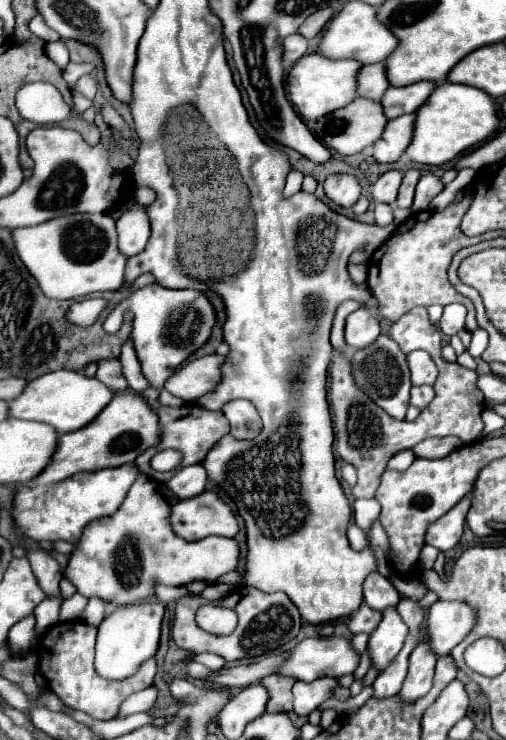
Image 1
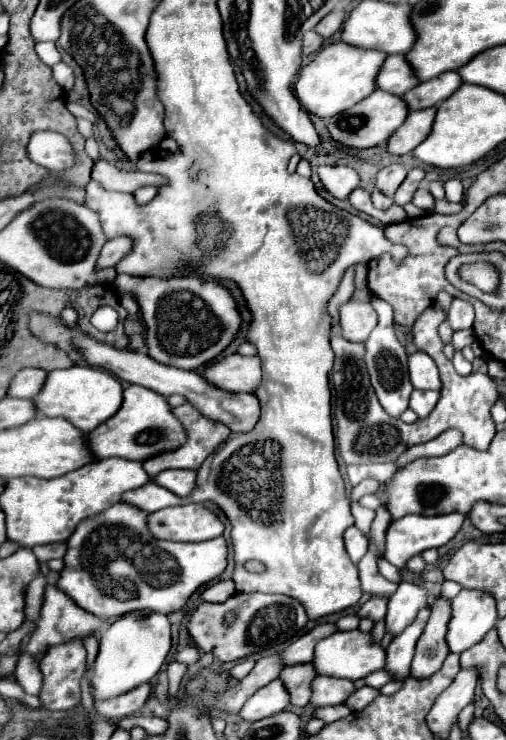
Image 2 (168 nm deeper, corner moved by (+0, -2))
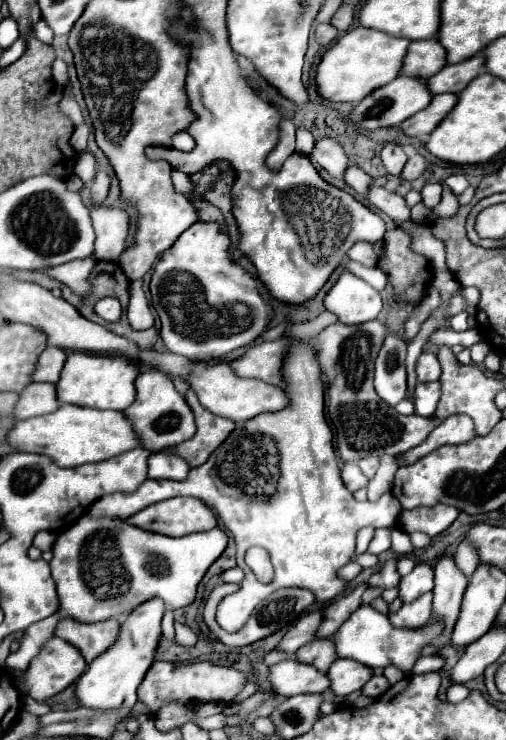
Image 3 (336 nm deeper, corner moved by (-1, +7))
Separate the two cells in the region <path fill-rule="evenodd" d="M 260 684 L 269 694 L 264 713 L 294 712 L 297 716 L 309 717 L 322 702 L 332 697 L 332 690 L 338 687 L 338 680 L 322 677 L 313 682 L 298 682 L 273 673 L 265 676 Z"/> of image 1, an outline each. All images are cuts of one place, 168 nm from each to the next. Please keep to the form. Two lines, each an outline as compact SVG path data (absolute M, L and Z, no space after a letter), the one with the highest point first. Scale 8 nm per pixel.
M273 673L265 676L260 684L263 684L269 694L269 701L264 713L292 712L292 687L294 681L291 678L281 677Z
M322 677L313 682L294 681L292 687L292 712L297 716L307 716L314 712L322 702L332 697L332 690L338 687L338 680Z

